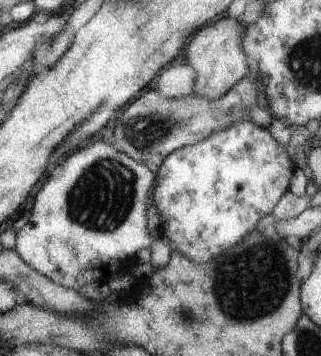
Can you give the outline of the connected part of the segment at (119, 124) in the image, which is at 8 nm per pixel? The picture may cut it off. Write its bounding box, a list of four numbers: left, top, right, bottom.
[112,77,256,173]

